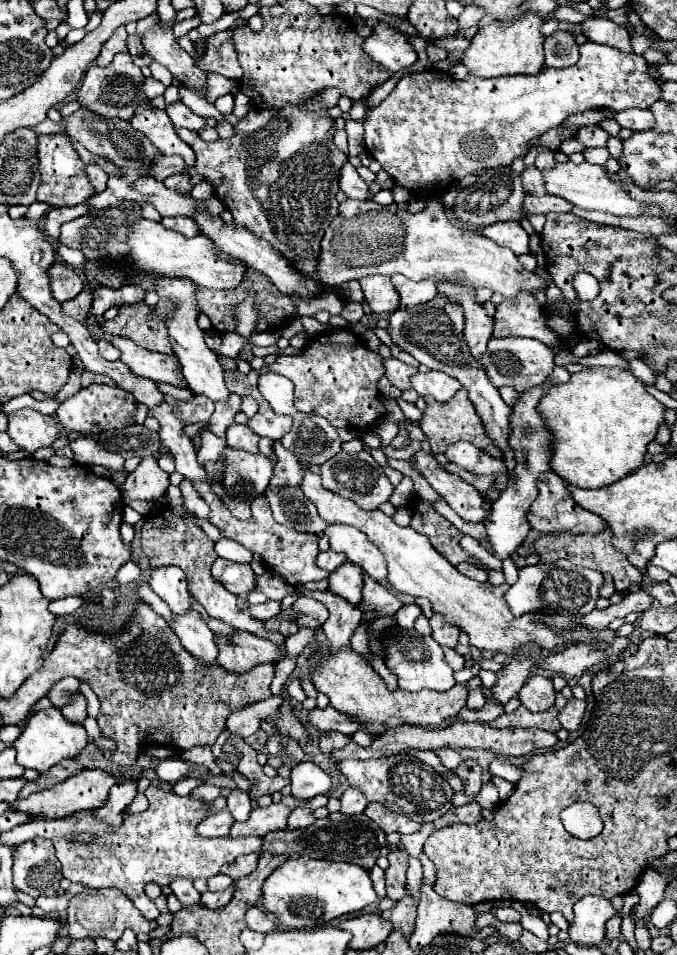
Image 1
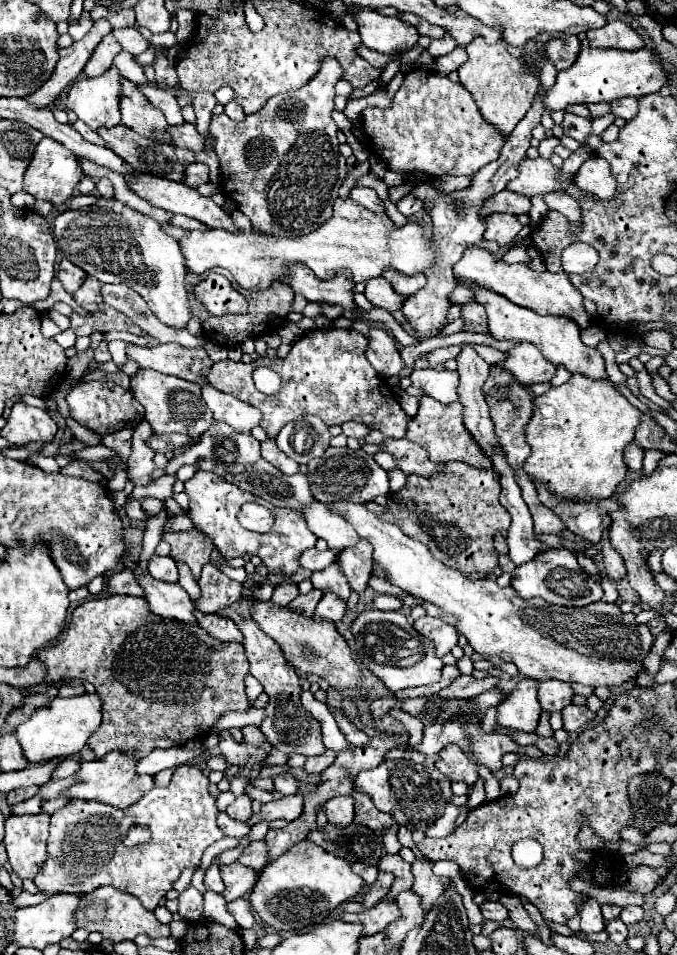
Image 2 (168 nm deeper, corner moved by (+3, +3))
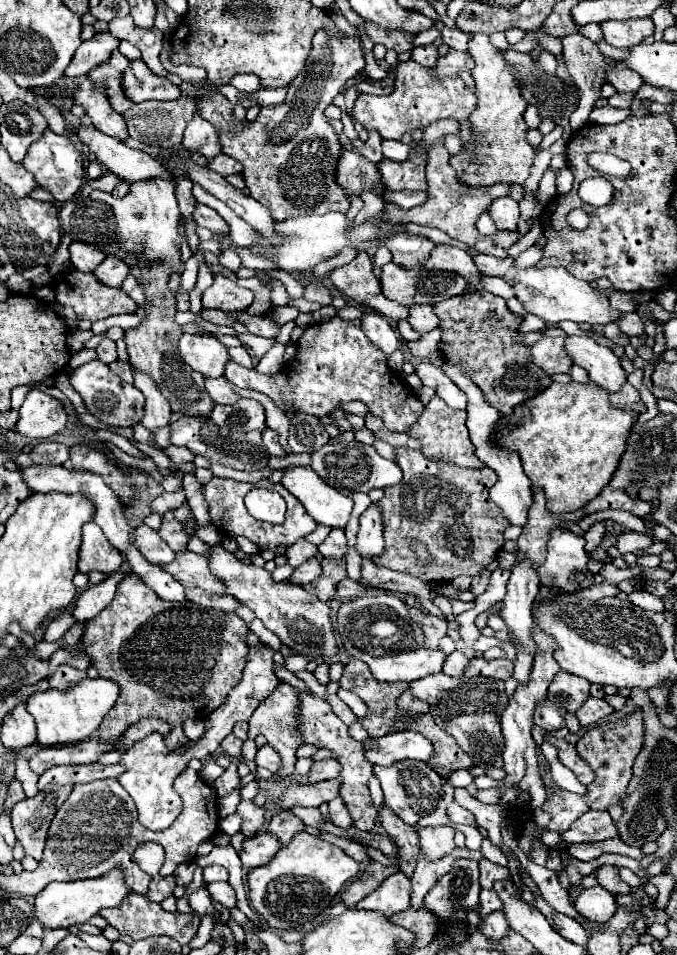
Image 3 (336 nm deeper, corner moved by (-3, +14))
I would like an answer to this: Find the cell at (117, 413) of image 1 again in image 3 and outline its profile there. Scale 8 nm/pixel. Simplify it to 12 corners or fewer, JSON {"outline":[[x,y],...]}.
{"outline":[[97,359],[71,375],[87,411],[133,427],[145,397]]}

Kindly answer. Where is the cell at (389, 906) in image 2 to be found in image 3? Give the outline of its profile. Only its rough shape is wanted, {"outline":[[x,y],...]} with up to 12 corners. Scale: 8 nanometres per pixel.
{"outline":[[405,873],[387,877],[357,909],[385,917],[409,907],[411,885]]}

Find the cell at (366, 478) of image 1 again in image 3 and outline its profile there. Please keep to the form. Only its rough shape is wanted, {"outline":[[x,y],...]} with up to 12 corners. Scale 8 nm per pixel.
{"outline":[[359,441],[327,443],[311,469],[353,495],[401,481],[395,461]]}

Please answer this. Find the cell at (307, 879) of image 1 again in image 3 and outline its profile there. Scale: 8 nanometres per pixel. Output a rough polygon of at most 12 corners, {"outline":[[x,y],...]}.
{"outline":[[297,833],[247,875],[271,929],[319,917],[359,863]]}

